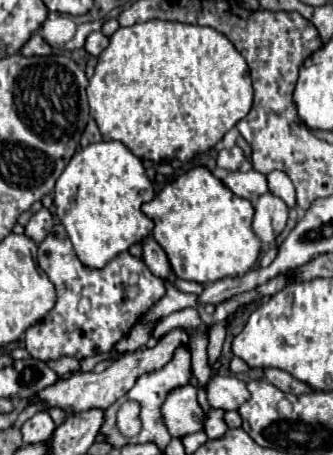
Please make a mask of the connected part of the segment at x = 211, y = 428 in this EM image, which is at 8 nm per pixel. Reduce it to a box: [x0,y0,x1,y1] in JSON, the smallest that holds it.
[204,409,226,439]

